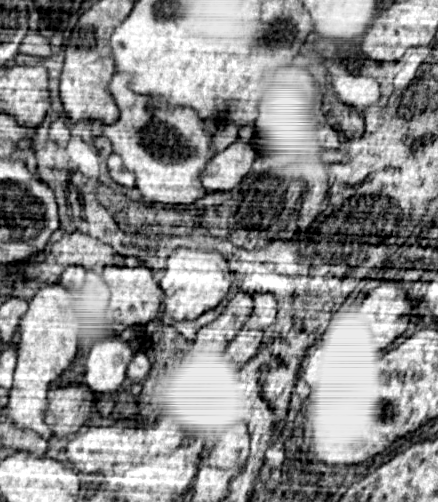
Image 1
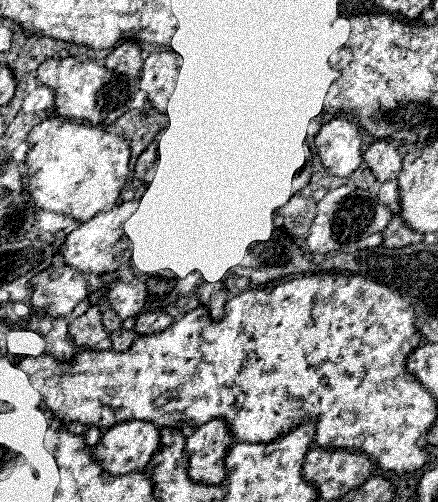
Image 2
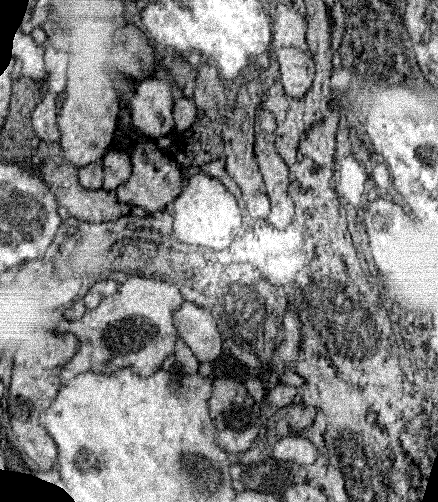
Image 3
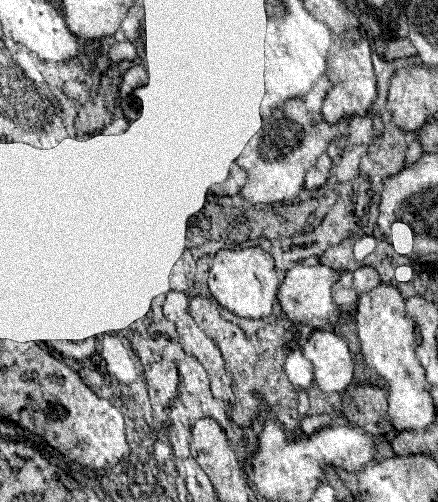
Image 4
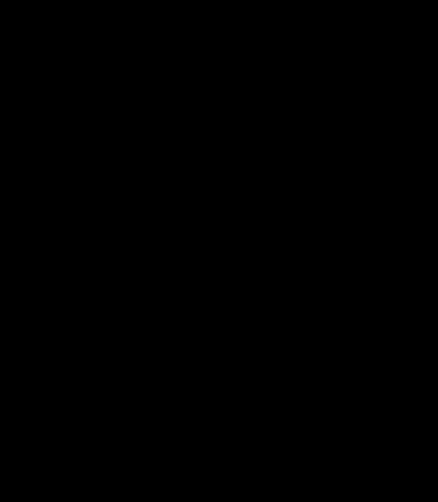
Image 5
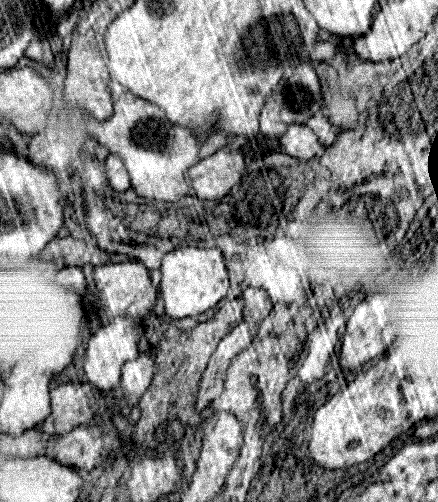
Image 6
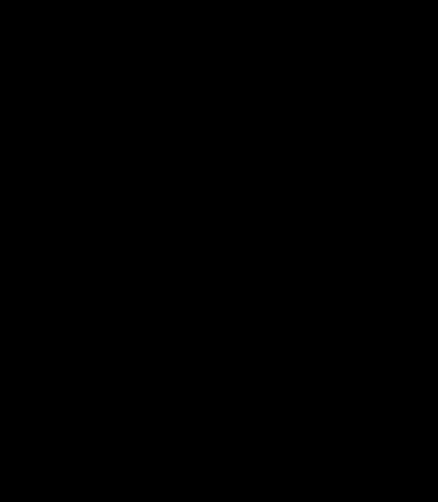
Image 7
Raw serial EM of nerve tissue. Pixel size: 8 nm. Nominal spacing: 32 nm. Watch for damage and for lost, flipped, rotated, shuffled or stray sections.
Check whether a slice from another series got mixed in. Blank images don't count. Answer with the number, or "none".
2

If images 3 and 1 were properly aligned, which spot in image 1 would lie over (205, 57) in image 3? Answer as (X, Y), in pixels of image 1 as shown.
(140, 429)

